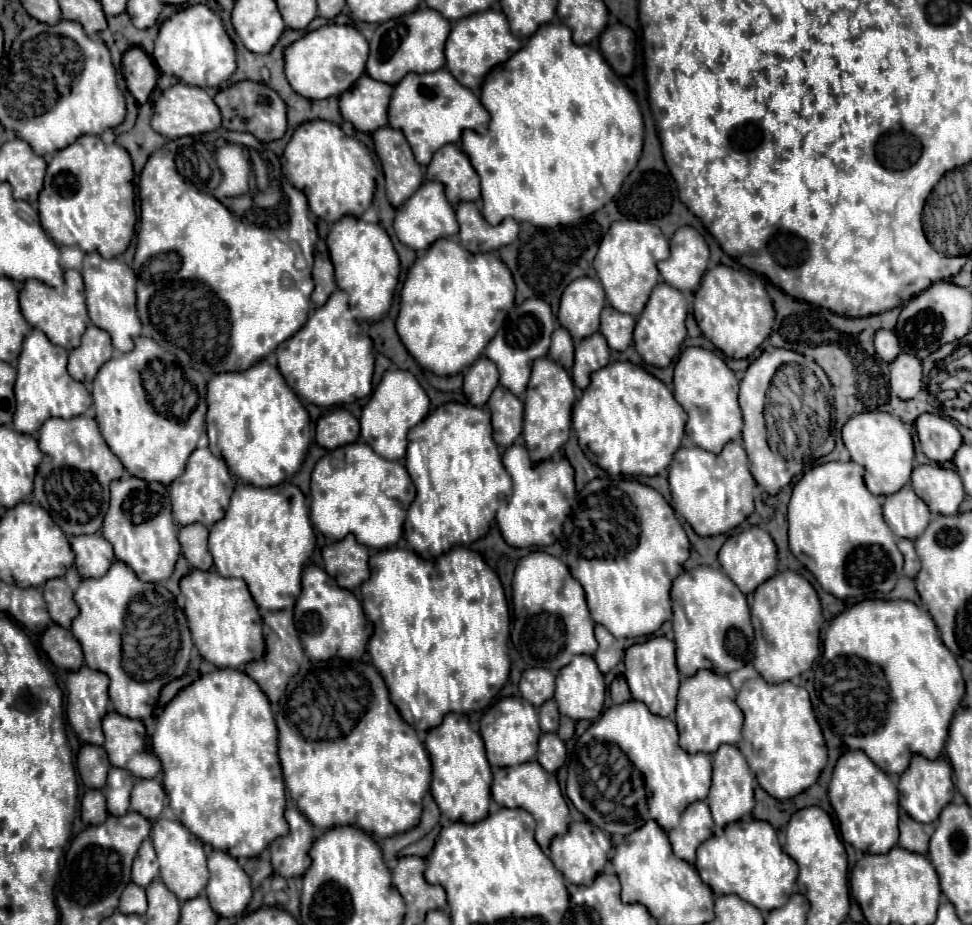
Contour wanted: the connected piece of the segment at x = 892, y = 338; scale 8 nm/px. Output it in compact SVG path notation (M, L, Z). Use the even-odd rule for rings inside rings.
M878 330L876 338L874 338L874 346L876 346L878 356L882 356L882 360L886 360L886 362L892 362L900 354L898 338L890 330Z

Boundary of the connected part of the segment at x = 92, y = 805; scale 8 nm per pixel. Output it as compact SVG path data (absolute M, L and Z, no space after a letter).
M88 790L82 798L82 806L80 806L80 814L82 814L82 822L84 824L92 824L98 826L108 818L106 812L106 798L100 790Z

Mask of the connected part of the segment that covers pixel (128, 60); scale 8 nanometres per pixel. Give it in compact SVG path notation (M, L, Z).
M138 46L130 48L122 58L122 74L130 94L138 100L138 104L146 104L158 80L158 68L152 58Z

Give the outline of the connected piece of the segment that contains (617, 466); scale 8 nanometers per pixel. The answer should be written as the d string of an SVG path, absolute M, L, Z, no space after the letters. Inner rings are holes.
M612 362L602 368L602 372L594 372L590 388L586 388L584 396L574 406L572 428L588 460L610 476L656 476L668 468L674 452L680 448L686 420L688 416L684 408L658 378L632 362Z

